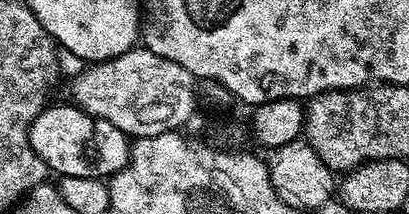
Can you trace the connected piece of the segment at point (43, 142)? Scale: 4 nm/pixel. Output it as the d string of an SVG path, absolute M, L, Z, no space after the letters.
M75 104L52 106L39 114L26 137L34 148L35 157L41 159L60 176L86 176L105 180L118 173L128 163L129 135L123 134L114 124L101 118L93 118Z

